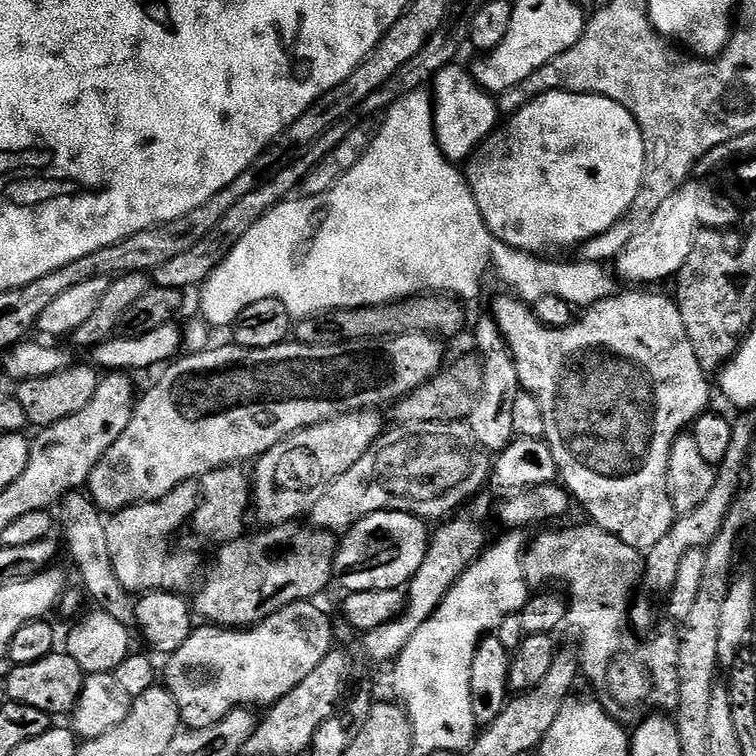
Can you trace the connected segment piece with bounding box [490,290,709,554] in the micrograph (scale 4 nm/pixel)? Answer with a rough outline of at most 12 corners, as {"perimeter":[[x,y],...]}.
{"perimeter":[[617,291],[490,315],[587,519],[641,554],[709,407],[682,314]]}

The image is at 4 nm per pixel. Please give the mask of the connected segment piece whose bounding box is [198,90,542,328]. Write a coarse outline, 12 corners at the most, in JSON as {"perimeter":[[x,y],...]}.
{"perimeter":[[427,91],[198,289],[214,327],[443,294],[539,259],[492,237]]}

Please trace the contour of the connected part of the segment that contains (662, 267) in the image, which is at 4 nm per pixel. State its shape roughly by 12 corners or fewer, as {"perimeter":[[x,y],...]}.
{"perimeter":[[689,182],[654,210],[614,261],[621,281],[679,276],[700,228],[737,205]]}

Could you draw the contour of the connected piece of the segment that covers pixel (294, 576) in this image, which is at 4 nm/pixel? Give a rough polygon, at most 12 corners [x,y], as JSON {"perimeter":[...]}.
{"perimeter":[[275,524],[219,545],[197,617],[250,628],[333,583],[338,536]]}

